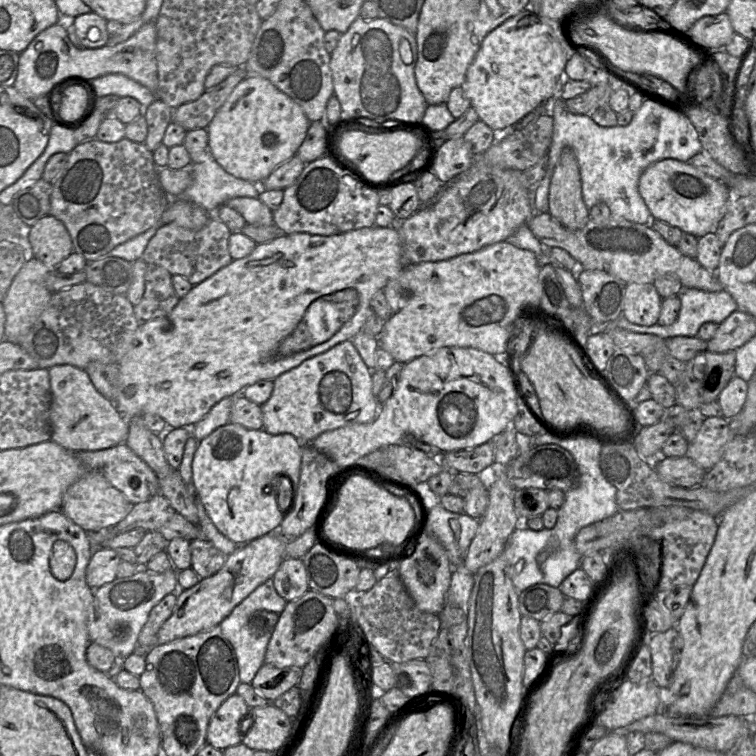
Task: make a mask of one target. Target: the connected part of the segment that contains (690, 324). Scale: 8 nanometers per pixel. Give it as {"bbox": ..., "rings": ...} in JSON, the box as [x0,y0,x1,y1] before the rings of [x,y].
{"bbox":[596,288,739,339],"rings":[[[683,288],[679,297],[681,300],[681,309],[678,318],[670,326],[662,326],[658,323],[652,326],[641,326],[629,322],[626,317],[620,315],[617,319],[607,322],[604,325],[597,325],[596,329],[607,331],[615,328],[621,328],[637,334],[653,334],[663,339],[676,336],[696,337],[702,324],[707,322],[721,324],[733,312],[739,310],[736,301],[725,290],[720,292],[706,292],[695,288]]]}

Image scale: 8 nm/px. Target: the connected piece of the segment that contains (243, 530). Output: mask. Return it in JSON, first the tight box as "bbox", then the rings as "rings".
{"bbox":[192,423,303,545],"rings":[[[227,423],[217,429],[215,429],[210,435],[201,440],[198,444],[197,450],[194,454],[192,461],[192,482],[200,496],[201,502],[205,508],[205,511],[216,528],[228,539],[236,543],[237,545],[245,545],[257,538],[260,538],[269,533],[277,533],[279,526],[288,511],[281,511],[278,508],[278,498],[284,497],[284,495],[276,494],[278,491],[279,477],[289,476],[292,480],[292,488],[294,491],[294,497],[298,488],[300,468],[301,468],[301,455],[303,449],[303,443],[296,439],[291,434],[278,434],[272,435],[260,430],[247,429],[239,424]]]}

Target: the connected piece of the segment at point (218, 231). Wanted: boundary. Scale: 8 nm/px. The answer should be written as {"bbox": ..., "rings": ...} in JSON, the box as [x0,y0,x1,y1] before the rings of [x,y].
{"bbox":[141,216,232,286],"rings":[[[215,216],[197,231],[183,228],[175,223],[164,224],[148,242],[141,259],[147,264],[164,267],[172,275],[185,277],[194,286],[232,261],[228,250],[230,235],[231,231],[227,225]]]}

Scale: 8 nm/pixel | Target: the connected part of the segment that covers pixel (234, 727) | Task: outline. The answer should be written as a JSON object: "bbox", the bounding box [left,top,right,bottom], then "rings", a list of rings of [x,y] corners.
{"bbox":[206,693,250,750],"rings":[[[237,693],[228,697],[210,719],[206,742],[220,750],[241,743],[240,721],[249,714],[250,709]]]}

